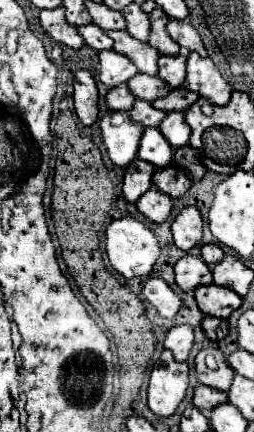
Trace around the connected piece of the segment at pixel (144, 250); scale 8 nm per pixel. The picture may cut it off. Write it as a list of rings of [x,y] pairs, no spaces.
[[[137,218],[113,220],[105,244],[111,266],[127,280],[149,276],[161,256],[159,238]]]

